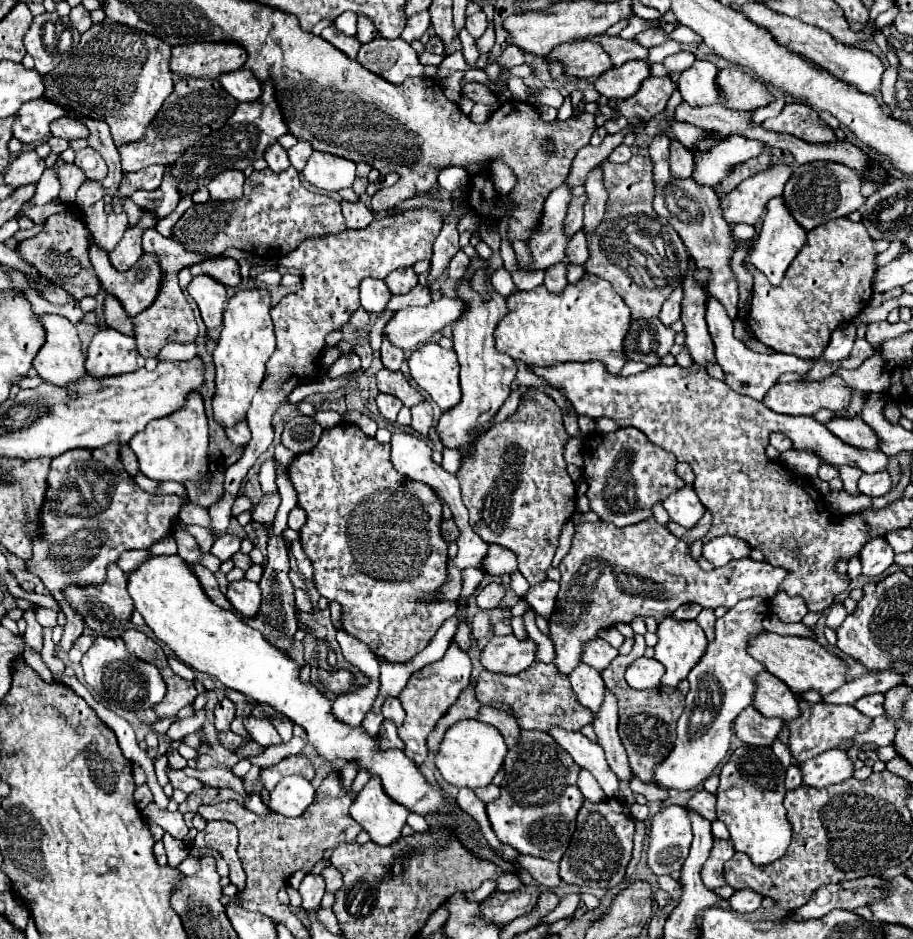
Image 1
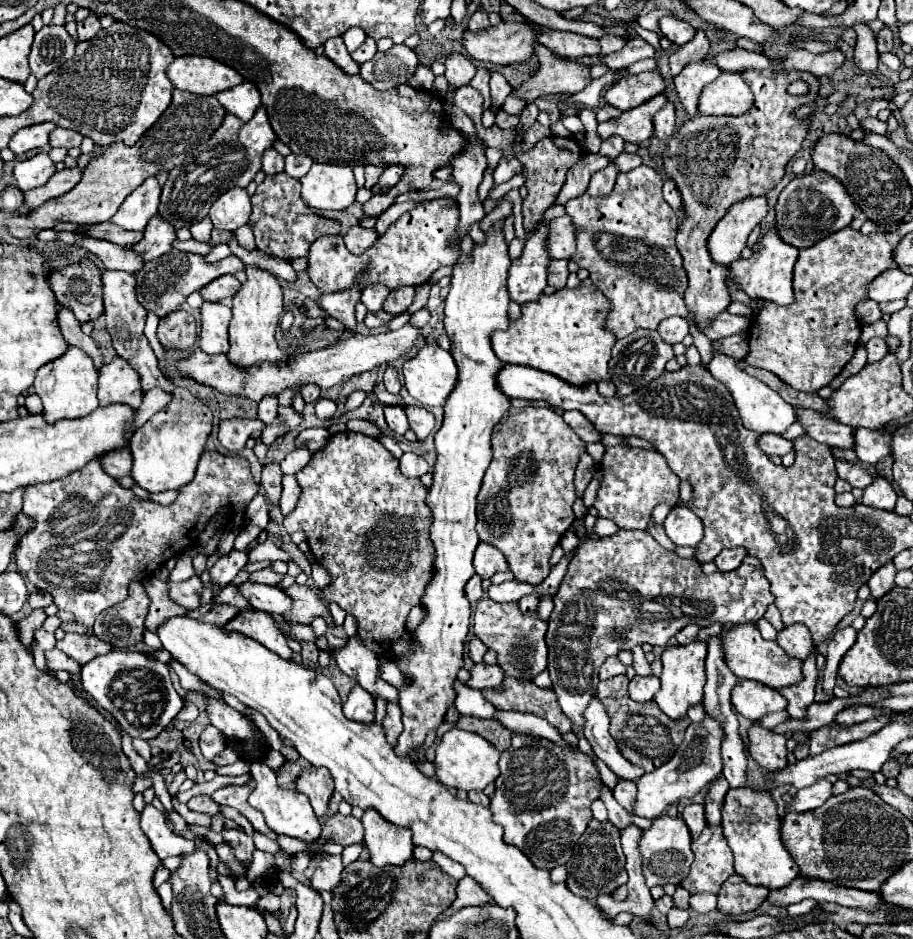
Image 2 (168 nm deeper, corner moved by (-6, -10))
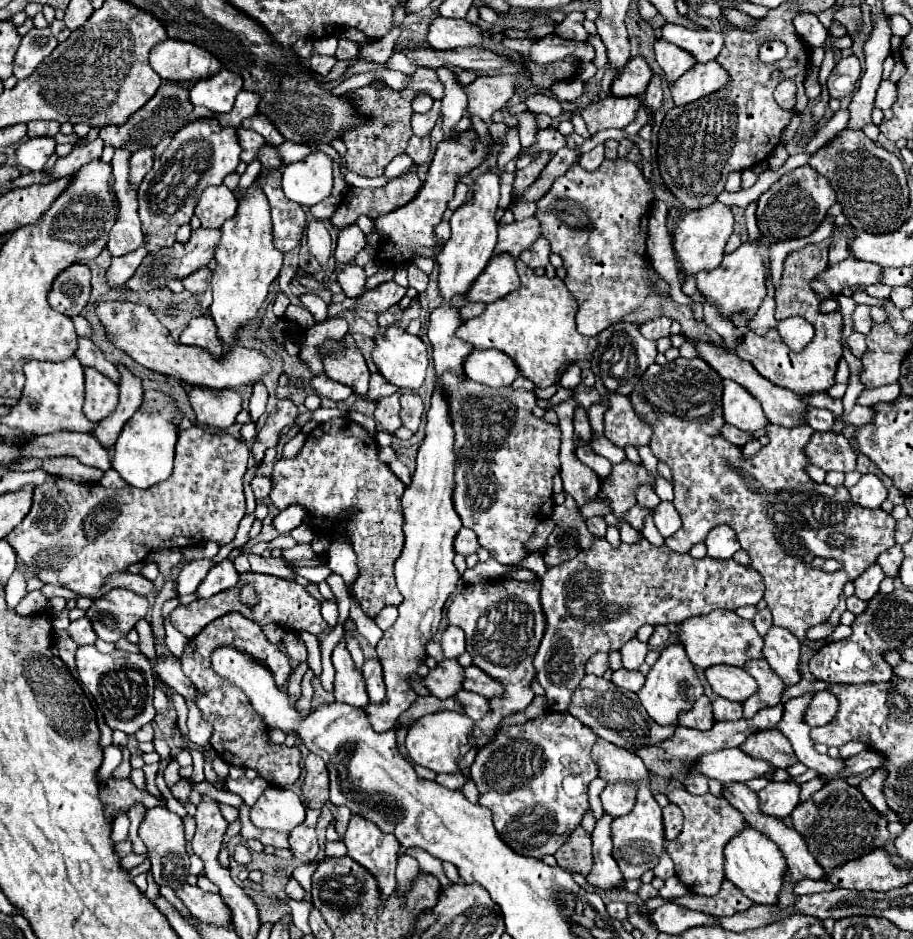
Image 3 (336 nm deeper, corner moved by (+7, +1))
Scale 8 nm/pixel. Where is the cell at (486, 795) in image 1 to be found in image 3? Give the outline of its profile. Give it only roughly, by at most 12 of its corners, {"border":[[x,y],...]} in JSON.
{"border":[[461,773],[437,775],[437,783],[449,789],[461,789],[465,775]]}

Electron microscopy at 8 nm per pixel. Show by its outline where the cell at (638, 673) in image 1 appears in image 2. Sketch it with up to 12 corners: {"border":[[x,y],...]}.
{"border":[[634,676],[628,694],[636,702],[650,702],[660,690],[656,676]]}

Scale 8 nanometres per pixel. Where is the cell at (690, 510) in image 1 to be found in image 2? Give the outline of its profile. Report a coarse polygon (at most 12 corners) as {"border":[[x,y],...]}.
{"border":[[684,504],[672,508],[664,530],[676,546],[696,546],[702,520]]}

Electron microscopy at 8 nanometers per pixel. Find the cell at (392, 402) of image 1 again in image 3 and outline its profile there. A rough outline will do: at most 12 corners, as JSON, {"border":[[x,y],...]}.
{"border":[[400,395],[377,403],[375,421],[389,433],[401,427]]}

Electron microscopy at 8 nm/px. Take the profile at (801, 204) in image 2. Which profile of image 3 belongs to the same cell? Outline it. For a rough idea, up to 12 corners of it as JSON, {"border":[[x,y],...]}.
{"border":[[809,165],[775,181],[757,205],[767,243],[811,235],[835,203]]}

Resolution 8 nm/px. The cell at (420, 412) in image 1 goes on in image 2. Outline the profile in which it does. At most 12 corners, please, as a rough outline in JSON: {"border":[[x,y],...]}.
{"border":[[406,406],[418,440],[434,428],[434,414],[422,406]]}

